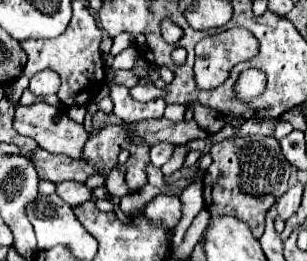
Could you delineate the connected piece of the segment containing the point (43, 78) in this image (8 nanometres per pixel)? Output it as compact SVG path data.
M42 70L36 72L30 78L30 92L36 96L50 96L60 90L60 76L54 70Z

